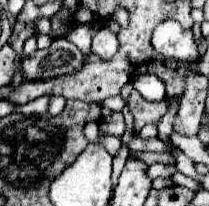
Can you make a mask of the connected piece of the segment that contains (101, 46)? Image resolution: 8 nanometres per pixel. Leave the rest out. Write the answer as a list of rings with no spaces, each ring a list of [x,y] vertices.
[[[99,29],[97,35],[93,37],[93,45],[91,45],[91,51],[103,59],[103,61],[109,61],[119,49],[119,41],[117,41],[117,35],[111,33],[109,29]]]

